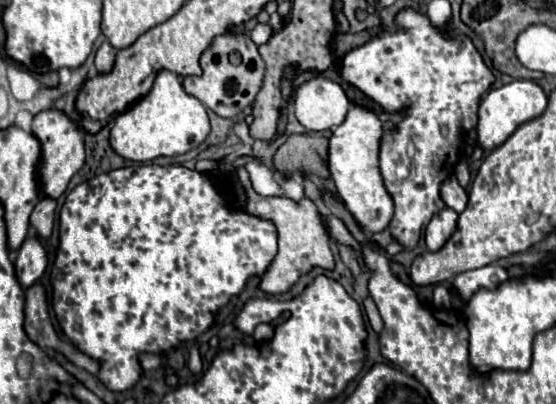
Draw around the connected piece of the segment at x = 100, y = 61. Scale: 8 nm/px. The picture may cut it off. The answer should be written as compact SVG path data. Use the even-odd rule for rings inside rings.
M103 42L95 54L97 72L109 72L109 68L113 68L113 64L115 64L115 54L117 54L117 50L109 42Z

